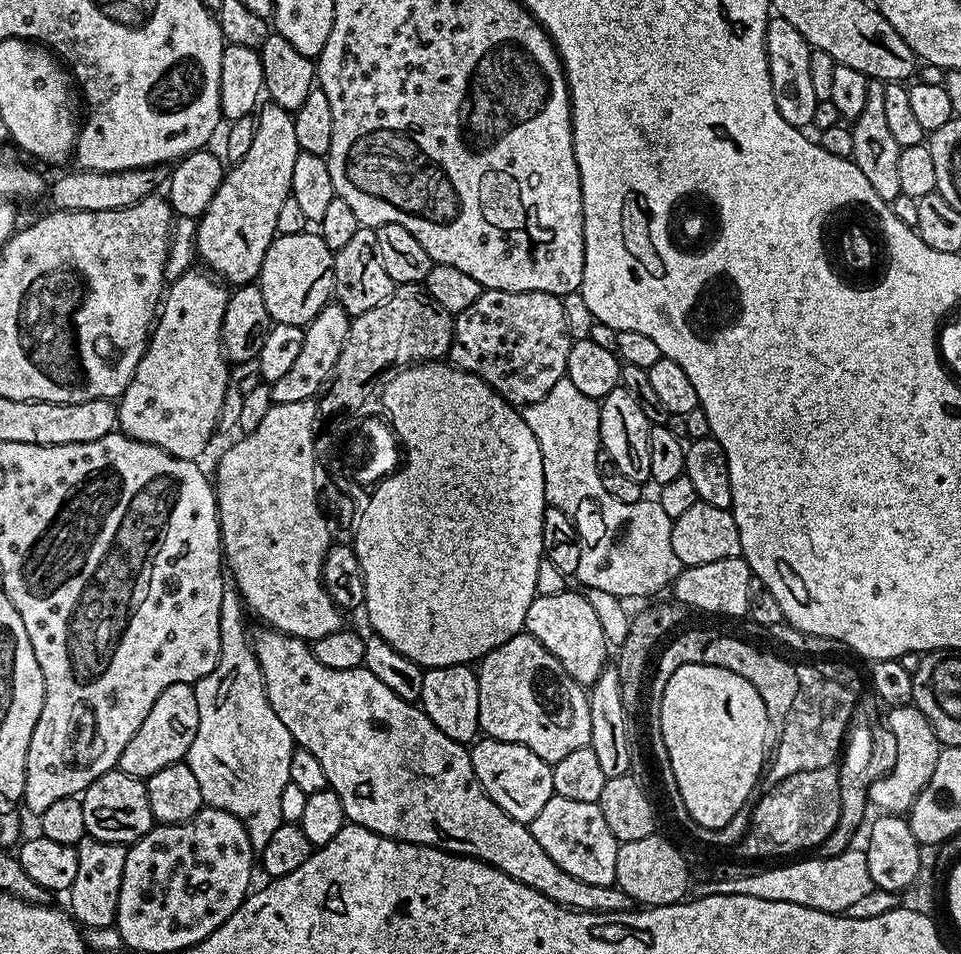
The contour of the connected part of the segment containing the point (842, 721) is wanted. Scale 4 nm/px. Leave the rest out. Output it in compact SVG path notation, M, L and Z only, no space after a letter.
M813 663L796 664L795 674L799 678L797 697L780 726L776 745L769 761L769 770L764 778L769 785L781 781L791 774L802 773L804 770L818 770L831 767L840 750L842 738L847 735L851 725L852 712L857 693L834 680L822 676L817 665Z

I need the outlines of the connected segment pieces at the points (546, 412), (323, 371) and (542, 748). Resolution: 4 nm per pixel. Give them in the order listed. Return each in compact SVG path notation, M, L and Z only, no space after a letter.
M565 378L554 382L554 390L550 390L546 398L527 405L523 413L526 426L534 430L534 438L538 438L542 450L544 499L551 507L569 516L580 535L582 559L578 561L575 579L581 580L585 589L604 590L621 598L652 596L663 588L665 591L682 567L678 554L674 554L674 546L670 546L672 520L655 499L641 498L633 504L618 502L618 498L602 486L602 468L596 465L602 460L599 403L582 394L574 382Z
M330 302L308 323L304 328L302 354L298 354L298 359L292 363L285 376L271 381L273 404L313 399L327 385L336 370L338 354L342 354L342 342L346 342L349 319L348 313L339 304Z
M521 634L510 638L510 642L502 642L479 661L476 677L480 732L485 737L526 746L550 765L573 750L589 747L589 693L585 685L574 682L562 670L558 658L538 638Z

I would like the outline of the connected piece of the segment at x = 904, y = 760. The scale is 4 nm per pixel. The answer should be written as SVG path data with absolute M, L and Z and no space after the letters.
M915 706L907 708L888 708L886 727L892 736L892 744L900 747L896 757L890 760L890 767L868 787L868 802L873 809L881 813L907 813L918 794L930 782L930 774L934 774L934 766L938 766L941 743L934 734L926 714L922 714Z

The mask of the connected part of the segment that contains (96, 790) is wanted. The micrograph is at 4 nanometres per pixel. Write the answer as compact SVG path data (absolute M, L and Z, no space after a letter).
M113 770L102 774L82 793L82 815L86 817L86 833L102 842L133 845L153 828L148 785L139 776Z

